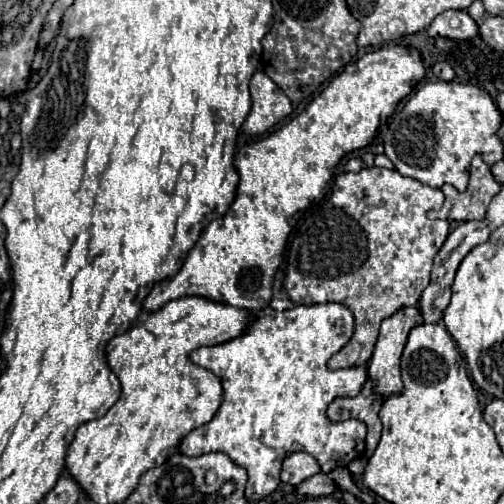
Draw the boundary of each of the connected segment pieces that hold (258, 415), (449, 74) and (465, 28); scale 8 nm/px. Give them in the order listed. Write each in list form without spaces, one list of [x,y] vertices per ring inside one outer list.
[[[322,303],[322,305],[296,305],[286,311],[274,311],[270,307],[252,315],[246,331],[226,343],[218,343],[212,347],[198,347],[190,353],[190,361],[212,371],[222,381],[222,405],[214,413],[212,421],[202,425],[200,429],[190,431],[182,443],[180,451],[188,457],[198,457],[210,451],[226,453],[234,463],[248,471],[246,483],[246,499],[256,503],[270,495],[280,483],[280,467],[282,461],[296,449],[306,449],[322,467],[324,473],[334,467],[348,465],[352,459],[364,453],[366,441],[366,425],[360,421],[342,421],[330,423],[326,417],[326,407],[334,397],[342,395],[358,395],[368,377],[366,367],[358,369],[338,369],[330,371],[326,361],[340,351],[354,333],[354,317],[340,303]]]
[[[446,61],[434,63],[434,65],[432,65],[432,73],[434,73],[438,79],[442,79],[442,81],[452,81],[452,79],[454,79],[454,71],[452,71],[452,67],[450,67]]]
[[[444,11],[428,27],[430,37],[448,37],[456,41],[468,41],[478,35],[476,21],[466,11]]]

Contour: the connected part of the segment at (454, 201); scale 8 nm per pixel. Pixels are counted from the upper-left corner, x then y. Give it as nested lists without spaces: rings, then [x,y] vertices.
[[[476,155],[472,159],[468,189],[464,193],[458,193],[452,185],[444,185],[442,191],[446,195],[442,209],[428,211],[428,217],[448,221],[470,221],[484,219],[488,203],[500,191],[500,183],[494,179],[490,167],[482,161],[482,157]]]

